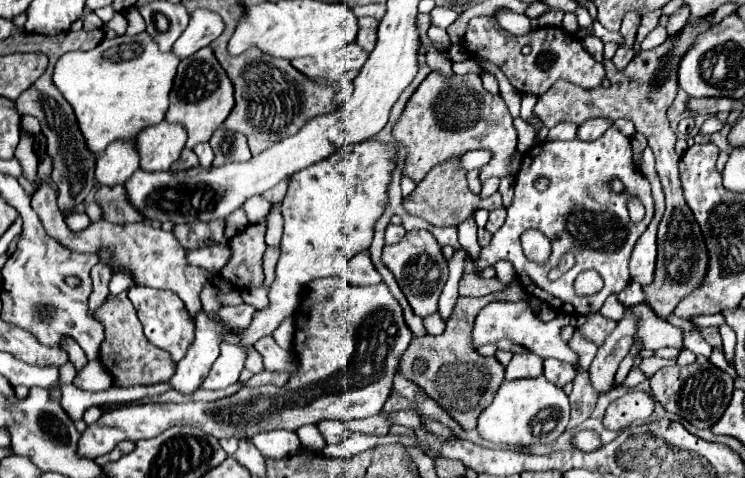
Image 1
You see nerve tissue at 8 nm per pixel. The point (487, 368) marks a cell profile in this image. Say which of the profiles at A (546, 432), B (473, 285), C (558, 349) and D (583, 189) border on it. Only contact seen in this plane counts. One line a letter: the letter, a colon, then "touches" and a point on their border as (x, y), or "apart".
A: touches (489, 404)
B: touches (483, 295)
C: touches (481, 309)
D: touches (523, 286)

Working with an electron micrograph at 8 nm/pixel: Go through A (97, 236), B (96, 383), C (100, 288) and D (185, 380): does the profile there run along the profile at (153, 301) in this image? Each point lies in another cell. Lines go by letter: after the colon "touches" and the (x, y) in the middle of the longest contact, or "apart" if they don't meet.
A: touches (173, 293)
B: apart
C: apart
D: touches (192, 341)

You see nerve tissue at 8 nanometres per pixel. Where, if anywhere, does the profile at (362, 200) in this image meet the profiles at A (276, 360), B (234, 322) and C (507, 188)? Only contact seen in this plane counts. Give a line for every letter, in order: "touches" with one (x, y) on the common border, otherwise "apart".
A: touches (261, 337)
B: touches (251, 320)
C: apart

